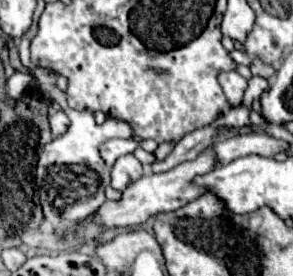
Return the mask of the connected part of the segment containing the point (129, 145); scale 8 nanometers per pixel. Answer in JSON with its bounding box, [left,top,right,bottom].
[100,139,138,167]

